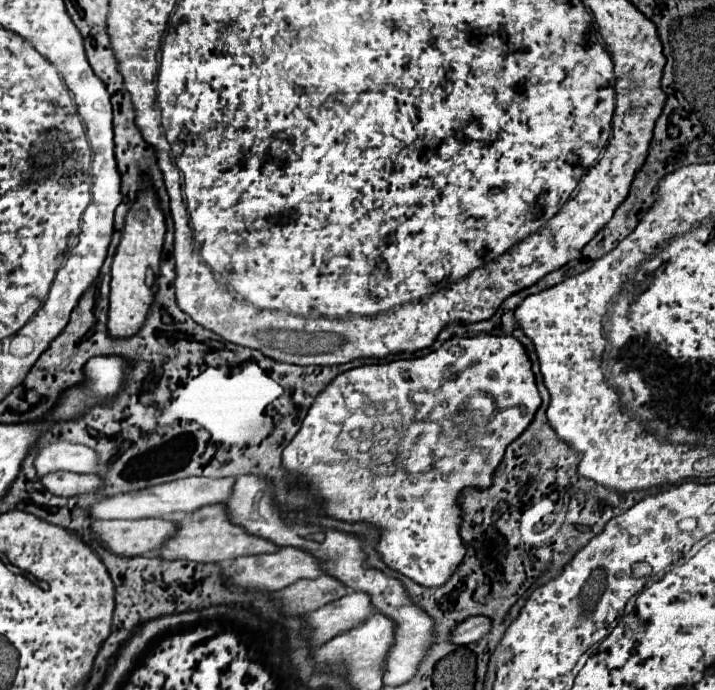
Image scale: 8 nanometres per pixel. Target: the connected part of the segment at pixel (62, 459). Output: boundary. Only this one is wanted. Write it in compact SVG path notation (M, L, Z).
M55 440L53 444L39 450L35 468L39 478L59 470L77 472L77 474L93 474L99 468L99 454L83 444Z

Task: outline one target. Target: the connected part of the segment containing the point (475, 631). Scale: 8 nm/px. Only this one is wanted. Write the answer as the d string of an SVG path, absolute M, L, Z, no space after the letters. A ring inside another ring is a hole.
M473 616L465 622L461 622L453 630L453 642L455 644L471 644L487 636L491 630L491 620L487 616Z

